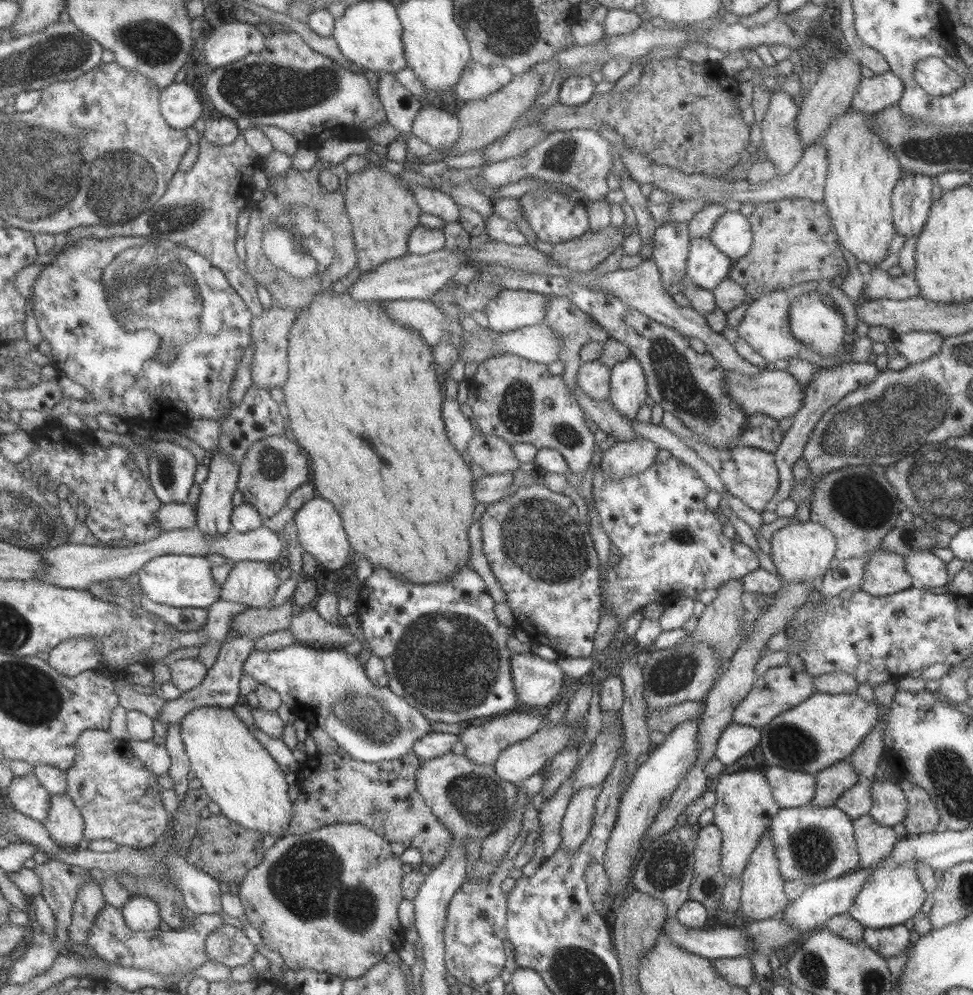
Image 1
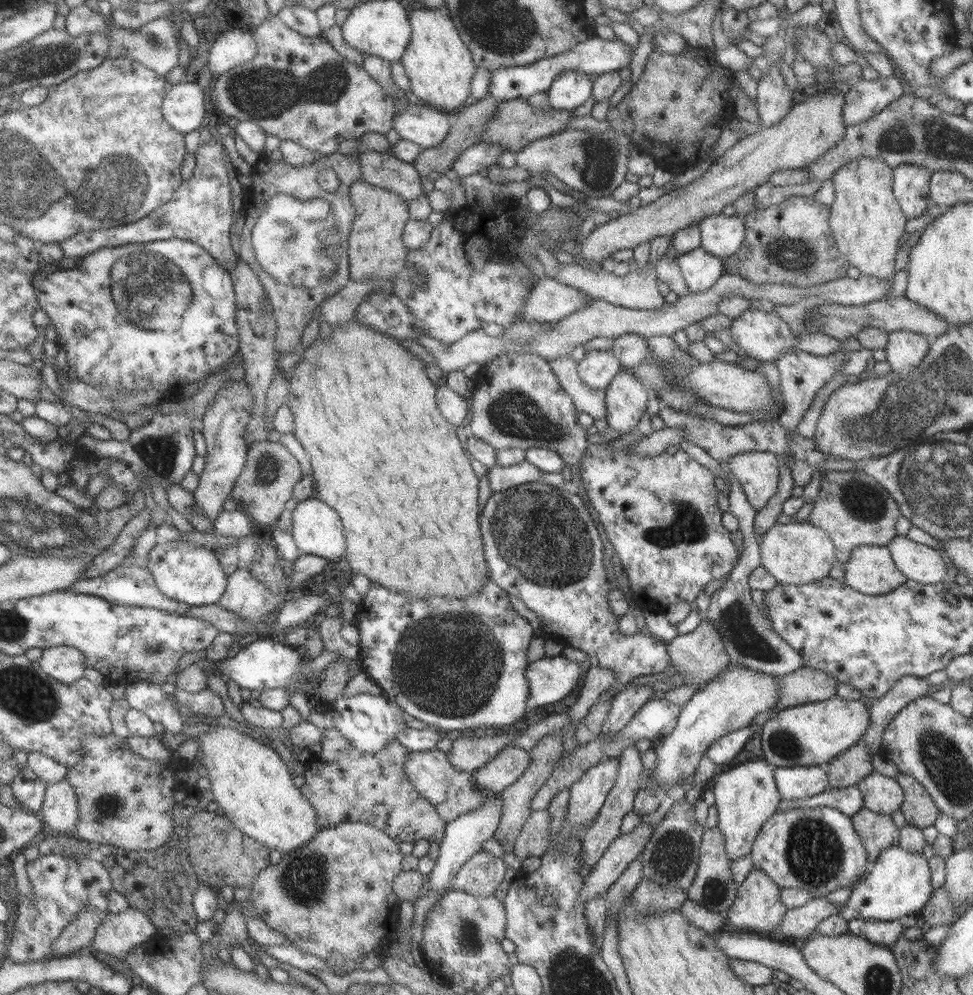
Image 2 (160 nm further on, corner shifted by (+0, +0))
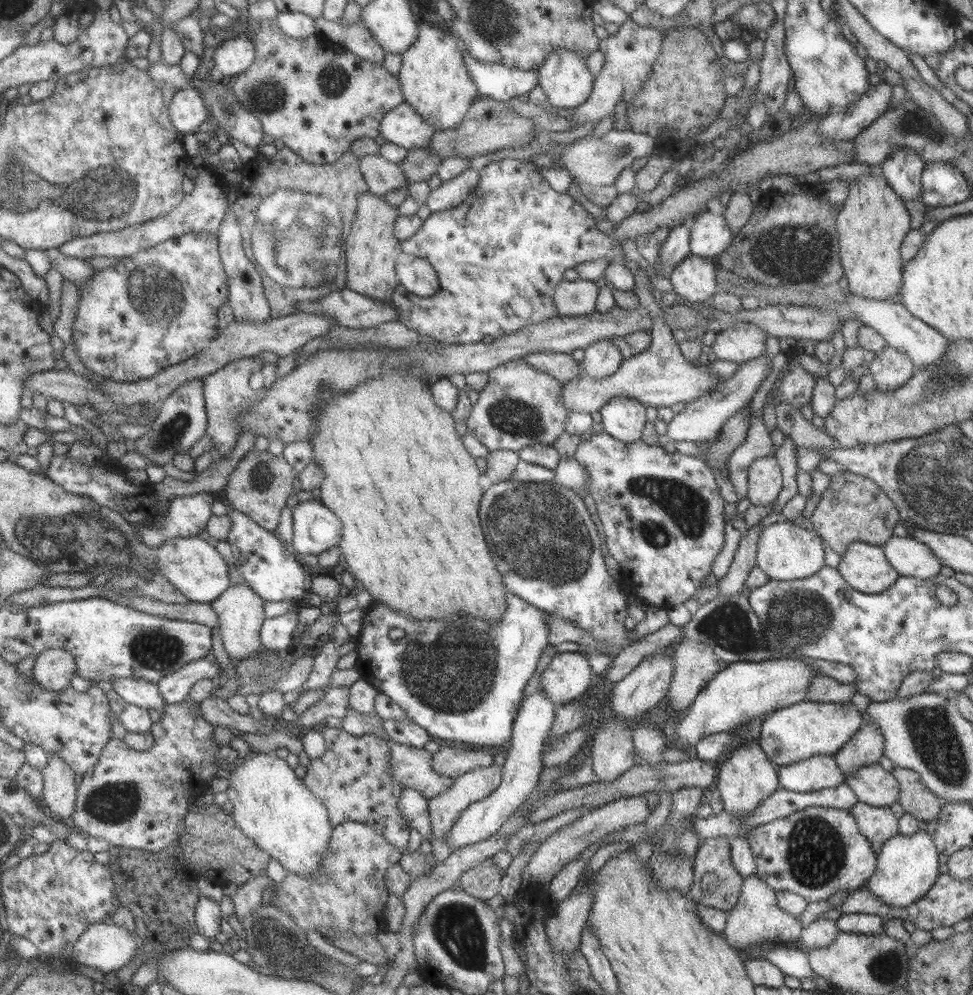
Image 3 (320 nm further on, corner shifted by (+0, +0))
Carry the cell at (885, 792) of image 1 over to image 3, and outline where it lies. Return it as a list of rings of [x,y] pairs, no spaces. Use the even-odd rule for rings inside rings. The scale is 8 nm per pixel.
[[[877,764],[857,768],[845,778],[844,784],[851,788],[858,802],[867,805],[888,807],[899,798],[895,778]]]

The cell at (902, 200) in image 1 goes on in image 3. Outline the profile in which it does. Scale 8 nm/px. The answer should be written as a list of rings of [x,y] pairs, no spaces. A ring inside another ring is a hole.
[[[897,147],[880,162],[880,173],[885,182],[904,200],[920,198],[920,174],[924,160],[909,147]]]

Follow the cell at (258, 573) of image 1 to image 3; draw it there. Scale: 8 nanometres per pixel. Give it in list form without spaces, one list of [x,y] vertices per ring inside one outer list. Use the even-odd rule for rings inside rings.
[[[244,581],[237,585],[229,585],[215,600],[208,602],[216,614],[216,626],[219,628],[222,647],[231,661],[247,659],[260,652],[259,629],[264,619],[263,603],[264,600],[259,598]]]

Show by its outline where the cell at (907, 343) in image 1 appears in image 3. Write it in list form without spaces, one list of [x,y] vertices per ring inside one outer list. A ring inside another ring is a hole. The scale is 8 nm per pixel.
[[[888,346],[874,353],[873,360],[866,367],[879,391],[895,391],[914,374],[909,357]]]

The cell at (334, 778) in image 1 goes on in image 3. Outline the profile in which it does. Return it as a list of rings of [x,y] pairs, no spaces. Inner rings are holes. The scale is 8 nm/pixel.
[[[322,725],[318,728],[325,740],[325,753],[319,758],[311,759],[302,778],[305,787],[326,809],[332,826],[353,821],[370,826],[401,854],[407,852],[407,839],[410,828],[397,812],[397,802],[405,787],[401,787],[395,779],[391,779],[389,771],[389,745],[374,734],[363,734],[360,738],[351,736],[342,728],[329,728]]]

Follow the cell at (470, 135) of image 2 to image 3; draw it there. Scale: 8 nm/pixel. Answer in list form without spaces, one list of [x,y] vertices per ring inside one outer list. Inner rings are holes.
[[[426,147],[410,149],[399,163],[400,169],[409,183],[426,181],[436,172],[441,160]]]

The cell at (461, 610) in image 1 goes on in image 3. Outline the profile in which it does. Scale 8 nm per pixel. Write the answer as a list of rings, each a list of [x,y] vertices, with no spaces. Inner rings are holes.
[[[506,592],[506,601],[505,612],[492,624],[473,622],[469,616],[463,616],[463,622],[461,616],[414,620],[372,601],[355,638],[355,670],[367,684],[386,694],[404,712],[405,717],[421,726],[429,737],[477,748],[504,746],[511,736],[513,722],[522,702],[523,686],[531,678],[548,637],[548,616],[544,610],[511,592]],[[392,628],[401,628],[403,637],[395,641],[390,639],[387,634]]]

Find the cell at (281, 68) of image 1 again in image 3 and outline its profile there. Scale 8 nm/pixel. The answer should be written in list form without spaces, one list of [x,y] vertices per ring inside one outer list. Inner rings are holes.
[[[274,19],[259,20],[260,29],[254,33],[254,61],[237,74],[231,90],[237,100],[248,108],[262,124],[262,131],[298,154],[305,162],[326,165],[334,163],[350,144],[359,138],[379,135],[381,117],[399,103],[402,92],[398,77],[382,64],[359,58],[341,45],[313,34],[307,39],[295,39],[283,34]]]

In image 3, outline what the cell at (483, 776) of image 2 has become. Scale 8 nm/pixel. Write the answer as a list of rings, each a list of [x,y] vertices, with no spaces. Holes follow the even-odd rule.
[[[493,765],[476,769],[456,776],[451,788],[443,790],[435,798],[427,799],[433,834],[442,840],[467,806],[487,797],[499,786],[500,775],[501,768]]]

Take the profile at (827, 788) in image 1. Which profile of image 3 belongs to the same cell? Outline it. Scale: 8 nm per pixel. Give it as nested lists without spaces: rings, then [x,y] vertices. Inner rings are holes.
[[[861,724],[859,730],[833,756],[837,768],[842,771],[843,778],[855,772],[861,766],[878,764],[883,756],[883,736],[874,724]]]

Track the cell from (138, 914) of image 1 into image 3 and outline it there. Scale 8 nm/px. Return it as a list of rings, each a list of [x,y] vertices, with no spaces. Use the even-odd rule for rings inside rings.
[[[98,922],[88,926],[72,943],[69,958],[73,958],[79,966],[107,974],[125,966],[138,945],[133,932],[127,932],[112,922]]]

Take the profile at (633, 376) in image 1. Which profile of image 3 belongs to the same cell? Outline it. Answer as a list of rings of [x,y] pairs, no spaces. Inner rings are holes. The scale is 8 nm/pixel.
[[[612,398],[600,410],[603,432],[611,438],[631,444],[639,440],[645,421],[645,406],[633,398]]]

